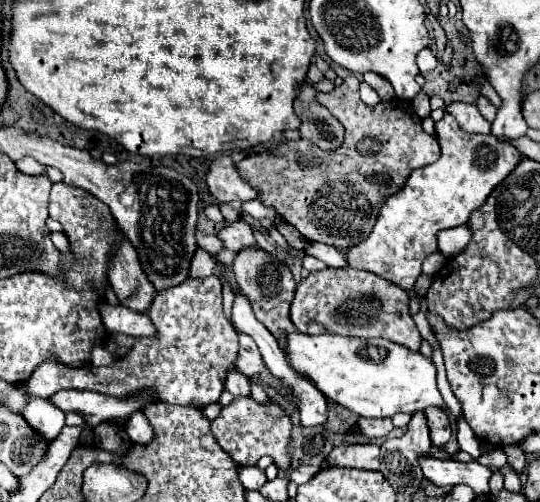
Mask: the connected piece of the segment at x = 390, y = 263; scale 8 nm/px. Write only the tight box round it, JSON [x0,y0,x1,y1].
[345,115,523,291]

